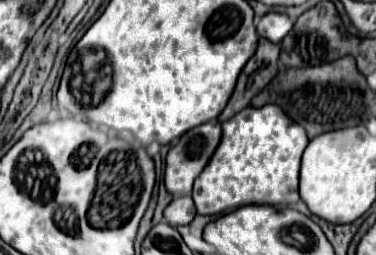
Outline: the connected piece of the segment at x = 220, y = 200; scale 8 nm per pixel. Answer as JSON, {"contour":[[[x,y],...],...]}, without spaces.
{"contour":[[[264,105],[260,109],[246,107],[230,121],[222,123],[222,143],[218,151],[212,155],[206,171],[194,181],[192,199],[196,203],[196,211],[200,215],[218,215],[224,211],[238,209],[242,205],[294,205],[300,201],[298,195],[298,169],[300,169],[302,153],[308,145],[306,131],[294,123],[286,113],[276,105]]]}

